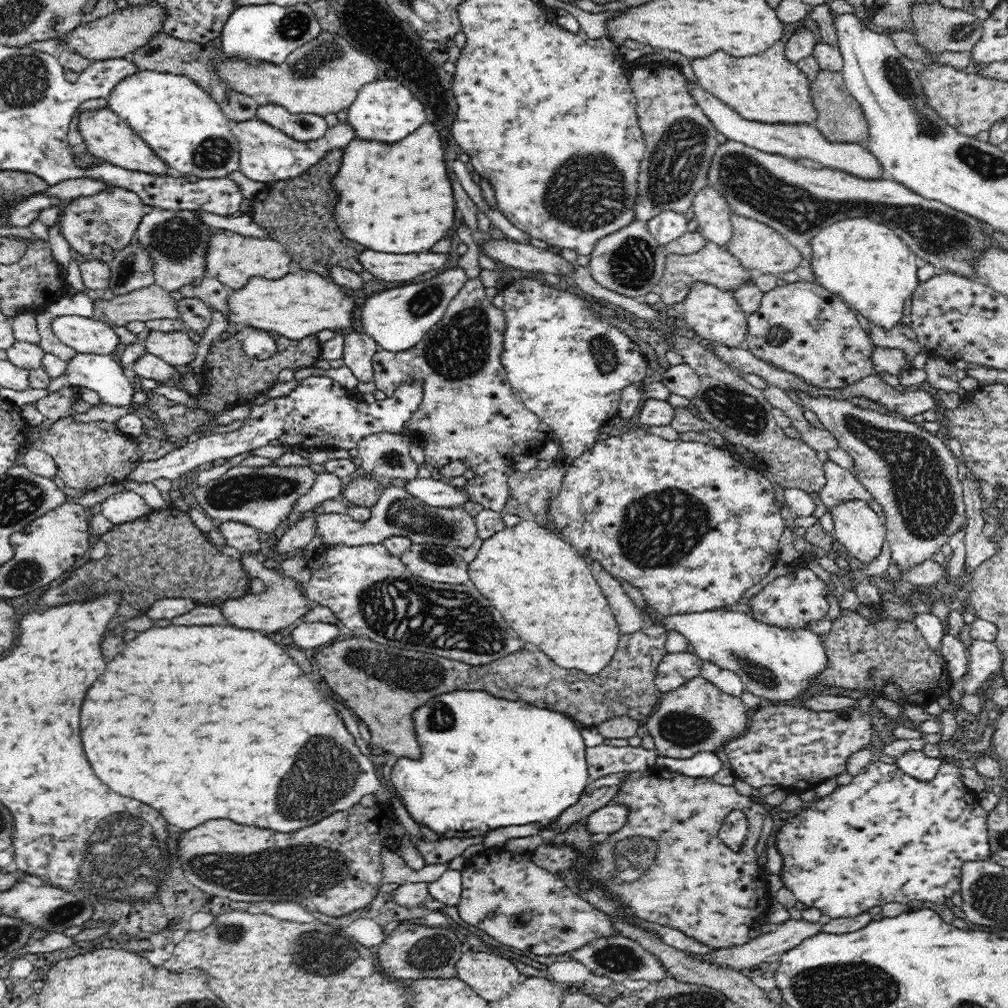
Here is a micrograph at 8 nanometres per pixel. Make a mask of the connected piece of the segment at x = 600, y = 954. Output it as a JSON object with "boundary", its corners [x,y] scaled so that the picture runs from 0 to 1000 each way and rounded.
{"boundary":[[[618,928],[611,929],[611,931],[589,933],[587,937],[565,945],[570,952],[580,956],[587,965],[599,966],[610,972],[611,975],[619,974],[619,972],[642,972],[645,975],[665,969],[664,964],[660,962],[655,951],[649,945],[643,943],[633,934]]]}

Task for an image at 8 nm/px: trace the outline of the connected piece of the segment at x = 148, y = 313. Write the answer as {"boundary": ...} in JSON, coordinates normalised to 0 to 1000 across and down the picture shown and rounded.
{"boundary":[[[155,281],[114,294],[111,298],[100,298],[94,302],[93,316],[123,323],[127,319],[139,317],[180,316],[177,299]]]}

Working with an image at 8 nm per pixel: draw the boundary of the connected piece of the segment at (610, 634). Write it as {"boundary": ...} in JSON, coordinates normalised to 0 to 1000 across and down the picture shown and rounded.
{"boundary":[[[517,517],[509,524],[503,523],[488,535],[480,537],[474,553],[465,560],[467,579],[488,595],[506,621],[522,637],[532,639],[558,663],[567,663],[581,669],[593,669],[605,659],[614,643],[616,627],[597,583],[587,570],[581,556],[569,549],[554,532],[527,517]]]}

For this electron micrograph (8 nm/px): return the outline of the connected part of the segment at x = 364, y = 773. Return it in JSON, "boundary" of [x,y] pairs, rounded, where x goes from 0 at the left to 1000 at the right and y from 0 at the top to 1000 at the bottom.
{"boundary":[[[228,620],[218,621],[165,621],[165,623],[147,623],[139,627],[121,649],[107,657],[103,671],[87,685],[81,698],[81,736],[85,750],[97,768],[97,772],[111,782],[115,788],[139,794],[153,804],[157,804],[169,817],[190,823],[204,813],[226,812],[236,817],[270,821],[276,825],[292,825],[317,815],[330,806],[340,805],[356,796],[359,790],[370,789],[375,794],[385,795],[388,788],[373,771],[370,756],[351,738],[351,730],[343,724],[333,702],[329,702],[323,690],[315,685],[304,667],[290,655],[276,637],[268,635],[269,629],[254,625],[240,625]]]}

